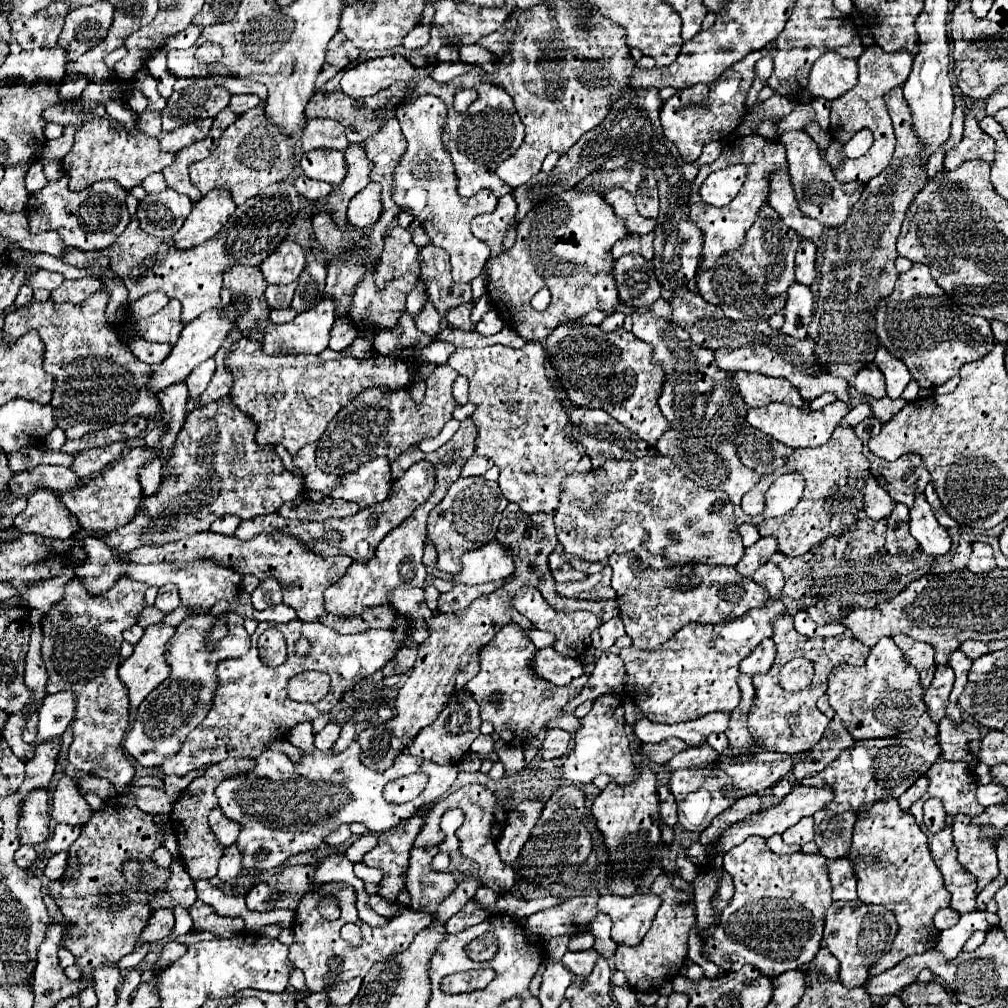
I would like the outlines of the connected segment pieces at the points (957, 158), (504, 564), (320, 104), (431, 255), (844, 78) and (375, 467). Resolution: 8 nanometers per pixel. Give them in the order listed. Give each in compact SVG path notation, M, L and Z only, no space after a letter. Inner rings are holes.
M967 117L963 141L945 155L945 169L955 171L961 163L971 159L983 159L987 163L993 163L993 153L995 153L995 141L981 131L979 123L973 117Z
M491 541L481 549L463 555L461 571L453 577L453 581L465 585L489 583L489 581L505 579L513 571L515 571L515 561L511 551L497 541Z
M321 89L309 99L305 115L339 121L345 127L349 143L359 143L379 129L379 123L371 123L375 119L375 109L379 109L377 105L375 97L353 99L343 91Z
M427 245L421 249L421 257L423 257L421 275L429 291L427 295L441 317L445 317L447 309L473 301L471 285L461 285L451 279L451 267L447 263L445 249Z
M823 53L811 69L807 89L815 97L825 97L829 101L841 97L857 85L857 61L839 57L837 53Z
M383 457L371 459L367 465L361 465L357 473L339 477L339 481L341 485L333 491L331 497L355 501L361 509L385 501L393 485L389 461Z

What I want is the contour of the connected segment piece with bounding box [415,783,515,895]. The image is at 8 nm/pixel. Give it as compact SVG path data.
M465 785L461 789L457 789L455 793L449 793L447 797L439 799L437 805L433 805L425 815L423 815L423 825L421 825L421 831L415 839L415 847L433 847L433 845L439 845L443 839L445 839L445 833L439 829L439 821L441 821L441 815L453 807L459 807L465 811L465 821L463 825L455 831L455 835L459 837L461 841L461 853L473 861L479 863L481 871L479 871L479 877L483 881L483 885L487 885L489 889L493 889L497 895L501 893L507 893L513 883L515 883L515 871L507 865L503 865L503 861L499 859L499 851L497 851L497 841L503 833L503 825L507 823L507 811L503 805L497 803L493 791L489 791L487 787L483 785Z

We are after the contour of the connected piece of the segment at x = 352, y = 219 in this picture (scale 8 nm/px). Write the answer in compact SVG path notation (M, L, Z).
M369 183L349 203L349 223L357 229L369 229L381 215L381 185Z

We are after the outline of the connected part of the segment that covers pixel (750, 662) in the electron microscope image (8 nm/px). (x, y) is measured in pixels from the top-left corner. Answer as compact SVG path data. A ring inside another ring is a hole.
M767 639L747 659L741 661L741 673L749 673L749 675L767 673L773 661L775 661L775 643L773 639Z

